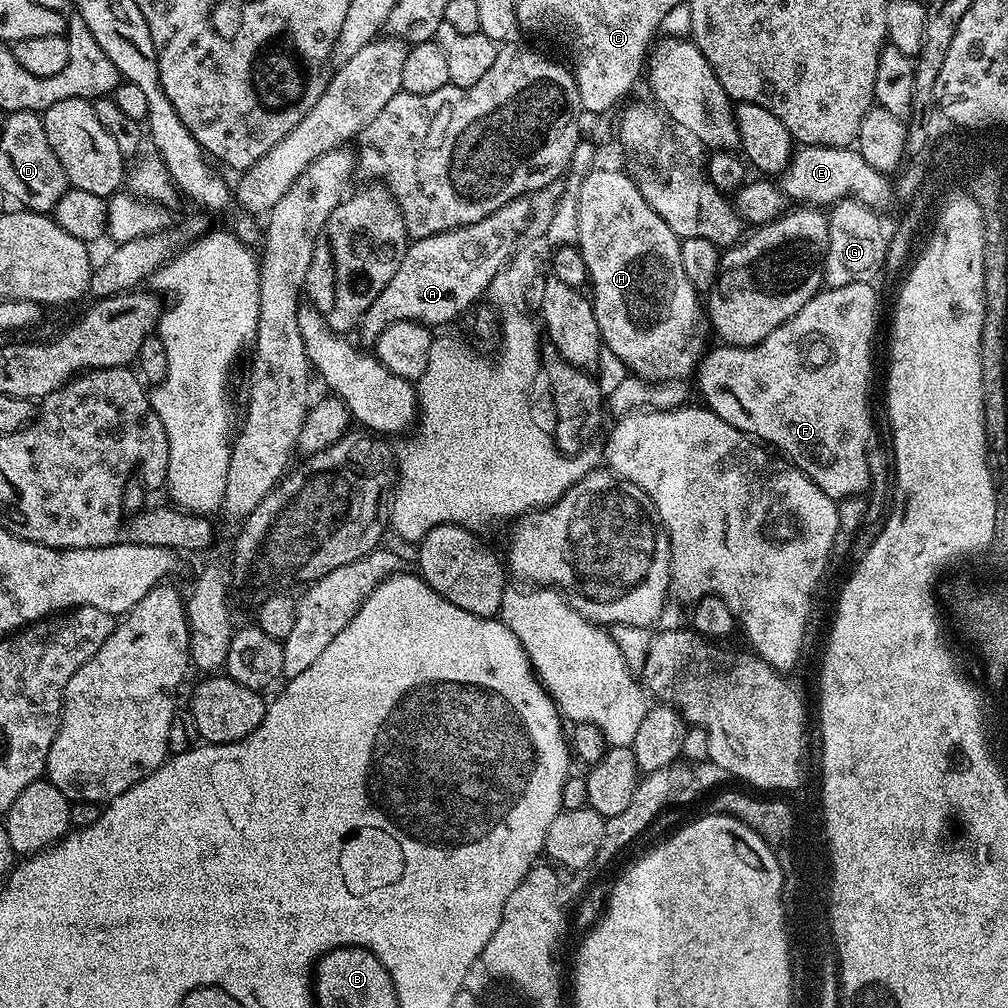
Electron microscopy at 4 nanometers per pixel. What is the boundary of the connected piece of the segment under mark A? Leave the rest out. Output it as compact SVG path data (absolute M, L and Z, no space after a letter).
M519 196L516 200L506 202L506 206L494 210L494 214L482 218L480 222L413 241L403 256L397 273L363 315L358 325L361 340L368 344L366 346L373 345L381 336L382 330L396 321L418 321L431 328L438 328L438 325L448 324L455 316L462 315L483 292L485 295L491 289L492 279L512 259L513 253L517 251L520 244L518 243L520 231L523 233L527 229L528 221L531 219L531 199L528 196Z

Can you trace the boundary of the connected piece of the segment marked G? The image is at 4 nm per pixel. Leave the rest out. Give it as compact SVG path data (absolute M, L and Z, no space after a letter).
M839 200L828 217L828 249L824 255L824 284L829 288L866 284L885 271L889 237L873 209L857 200Z

